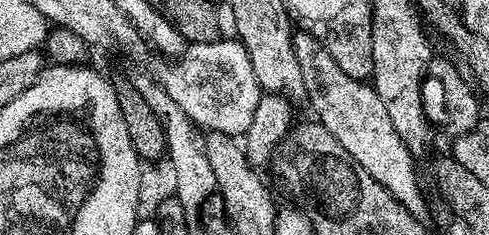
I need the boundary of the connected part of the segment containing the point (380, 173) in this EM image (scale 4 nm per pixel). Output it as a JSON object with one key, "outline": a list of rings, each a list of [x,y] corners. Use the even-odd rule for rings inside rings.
{"outline":[[[294,31],[293,49],[301,71],[301,88],[309,95],[309,104],[317,115],[314,117],[339,138],[339,146],[351,154],[353,161],[384,186],[412,216],[424,217],[425,196],[413,169],[414,153],[401,141],[399,134],[395,134],[387,106],[383,106],[383,98],[379,98],[372,83],[344,73],[328,50],[322,48],[309,32]]]}

